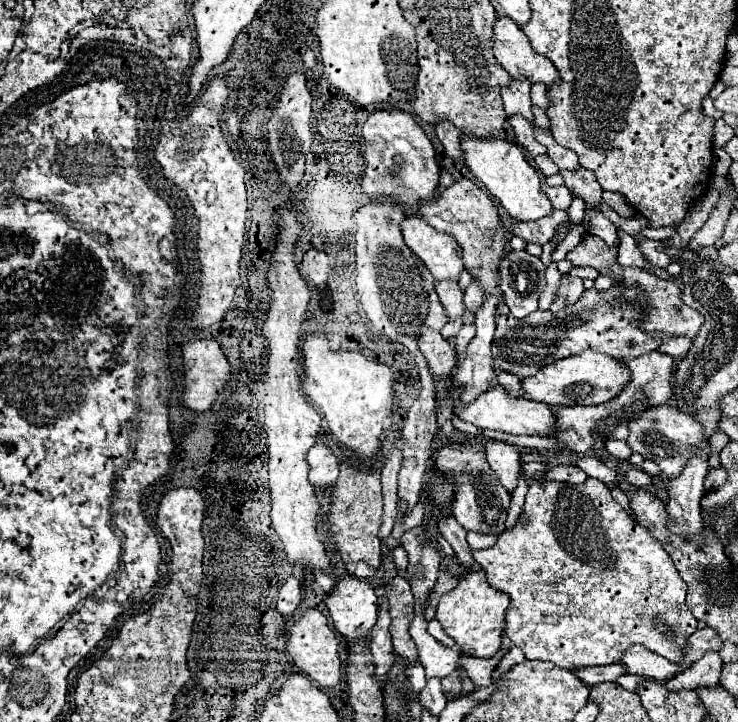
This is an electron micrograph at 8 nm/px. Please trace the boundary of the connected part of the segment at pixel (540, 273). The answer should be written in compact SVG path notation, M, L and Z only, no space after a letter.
M510 249L506 265L500 269L500 289L514 317L526 317L538 309L538 299L546 287L544 273L546 267L540 257Z

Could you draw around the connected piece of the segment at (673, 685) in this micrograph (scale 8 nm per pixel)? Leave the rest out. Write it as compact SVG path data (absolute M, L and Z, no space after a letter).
M706 653L698 665L690 665L686 673L674 675L666 681L662 681L664 689L670 693L680 693L680 691L696 691L700 687L710 687L720 683L720 671L722 671L722 659L718 653Z

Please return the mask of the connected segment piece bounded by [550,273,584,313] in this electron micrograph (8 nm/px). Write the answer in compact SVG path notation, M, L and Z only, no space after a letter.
M562 275L560 277L560 287L558 291L554 293L554 301L550 305L550 309L554 309L554 313L558 313L558 309L562 309L564 305L570 305L574 301L578 301L578 297L582 295L584 291L584 285L582 285L582 279L578 277L572 277L572 275Z

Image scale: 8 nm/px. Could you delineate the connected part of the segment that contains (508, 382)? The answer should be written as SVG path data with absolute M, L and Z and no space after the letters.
M498 373L498 385L502 385L506 391L508 391L508 395L520 395L518 393L518 377L516 375L512 375L512 373Z

